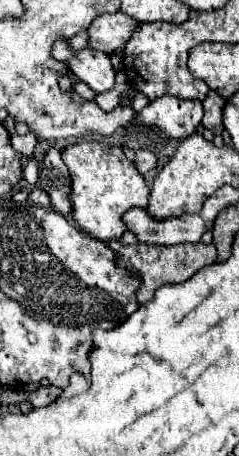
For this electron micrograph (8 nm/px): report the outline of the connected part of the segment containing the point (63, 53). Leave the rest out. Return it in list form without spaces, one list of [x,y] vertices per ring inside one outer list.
[[[66,40],[56,42],[52,54],[54,58],[64,60],[68,68],[74,72],[74,76],[82,80],[84,84],[88,84],[96,94],[108,92],[114,88],[116,72],[112,68],[108,54],[92,50],[92,48],[84,48],[78,54],[72,54]]]

